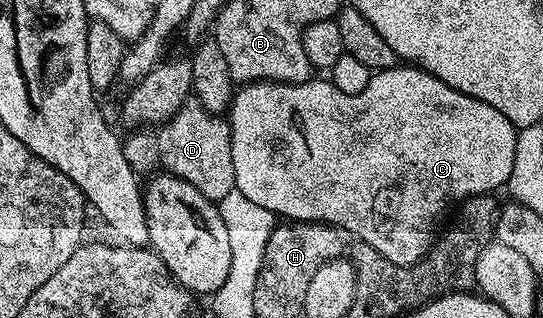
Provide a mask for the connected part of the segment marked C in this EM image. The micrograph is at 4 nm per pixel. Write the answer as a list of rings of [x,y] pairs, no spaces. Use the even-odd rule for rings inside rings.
[[[397,65],[375,72],[366,89],[357,95],[342,93],[333,82],[324,79],[313,77],[306,83],[250,83],[241,86],[232,96],[230,126],[235,190],[242,192],[249,201],[262,205],[262,209],[270,209],[273,215],[288,221],[331,223],[333,227],[343,227],[349,236],[382,253],[386,261],[394,261],[394,265],[399,267],[412,267],[415,263],[421,263],[432,250],[433,243],[445,226],[444,218],[447,217],[448,210],[450,215],[453,208],[464,200],[475,195],[499,192],[499,187],[501,190],[507,184],[510,169],[514,169],[517,128],[506,117],[502,117],[494,105],[486,105],[486,101],[478,101],[466,93],[458,93],[458,89],[450,89],[450,85],[438,81],[438,77],[415,65]]]

